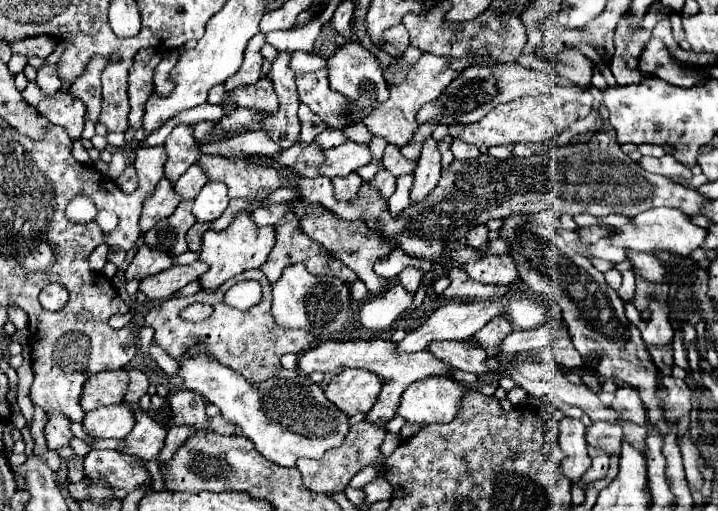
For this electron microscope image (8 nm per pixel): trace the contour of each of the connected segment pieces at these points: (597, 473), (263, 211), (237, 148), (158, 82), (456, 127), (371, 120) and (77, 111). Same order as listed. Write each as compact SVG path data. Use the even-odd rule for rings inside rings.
M588 446L588 454L590 454L590 458L592 458L592 468L588 470L586 478L582 478L582 484L590 484L590 482L594 482L594 480L600 480L600 478L604 478L606 472L608 472L608 454L606 454L604 450Z
M274 204L270 208L258 208L256 212L252 212L252 220L256 224L274 224L274 228L276 228L276 244L274 244L272 252L268 254L268 260L260 268L260 270L266 270L266 278L268 280L278 280L278 276L282 274L282 270L286 266L290 266L290 264L296 264L296 262L302 262L308 268L308 272L318 274L318 276L320 274L322 276L328 274L328 276L336 276L336 278L340 278L344 282L358 280L358 276L354 272L350 272L350 268L346 268L342 262L336 262L336 260L328 258L328 254L324 252L324 248L304 234L304 230L300 228L298 218L294 216L294 212L290 212L288 208L282 208L282 204Z
M246 132L228 140L210 142L201 150L203 154L223 156L228 159L246 159L251 155L274 156L280 148L266 136L266 132Z
M172 50L168 56L162 58L162 62L156 66L156 72L154 72L154 86L155 91L161 96L166 96L174 88L174 83L170 80L170 70L176 66L176 60L178 58L178 50Z
M546 96L538 98L518 98L514 102L498 104L480 122L476 124L452 124L448 128L448 134L452 138L458 138L452 142L452 152L456 160L466 160L466 158L478 158L482 146L490 148L494 144L516 144L516 142L544 142L552 136L552 120L546 122L546 112L542 114L540 108L546 108ZM478 146L478 148L476 148Z
M422 54L422 58L414 64L410 76L406 76L406 80L402 80L402 84L396 84L394 88L390 88L390 98L386 100L386 104L382 104L380 108L372 110L362 124L372 132L372 136L380 136L384 138L388 144L394 144L398 148L406 146L410 142L410 138L414 136L418 122L416 122L416 114L418 110L440 98L440 94L444 92L444 88L458 76L456 70L450 68L448 60L442 56L434 56L434 54Z
M28 82L28 88L22 92L22 96L50 124L66 128L72 140L80 138L86 114L86 106L80 100L72 98L68 92L56 92L52 98L46 98L36 82Z

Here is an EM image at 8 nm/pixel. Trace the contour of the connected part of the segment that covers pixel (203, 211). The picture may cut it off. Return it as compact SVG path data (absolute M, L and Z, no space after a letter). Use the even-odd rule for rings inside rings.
M210 180L206 188L202 188L202 192L196 196L192 214L200 222L212 222L224 214L224 210L228 208L228 200L228 186Z

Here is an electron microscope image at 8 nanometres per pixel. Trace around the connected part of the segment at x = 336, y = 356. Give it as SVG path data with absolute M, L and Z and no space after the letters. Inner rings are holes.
M354 340L354 342L322 342L316 348L310 348L306 352L302 352L300 360L298 360L298 368L304 374L310 374L314 370L320 370L324 374L328 372L340 372L344 368L362 368L368 372L374 372L382 378L382 392L372 409L366 414L366 422L370 424L386 424L396 416L396 408L400 404L400 396L402 392L416 380L428 378L428 376L452 376L454 368L450 368L446 362L436 360L434 356L430 356L430 352L422 350L422 352L414 352L414 354L406 354L406 356L398 356L394 352L394 342L390 340Z

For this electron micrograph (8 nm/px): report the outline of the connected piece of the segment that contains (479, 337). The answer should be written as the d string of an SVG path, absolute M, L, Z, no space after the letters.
M496 316L494 320L490 320L482 330L478 330L474 334L474 340L482 344L482 348L486 350L488 356L496 356L496 348L498 344L512 332L512 324L502 318L502 316Z

